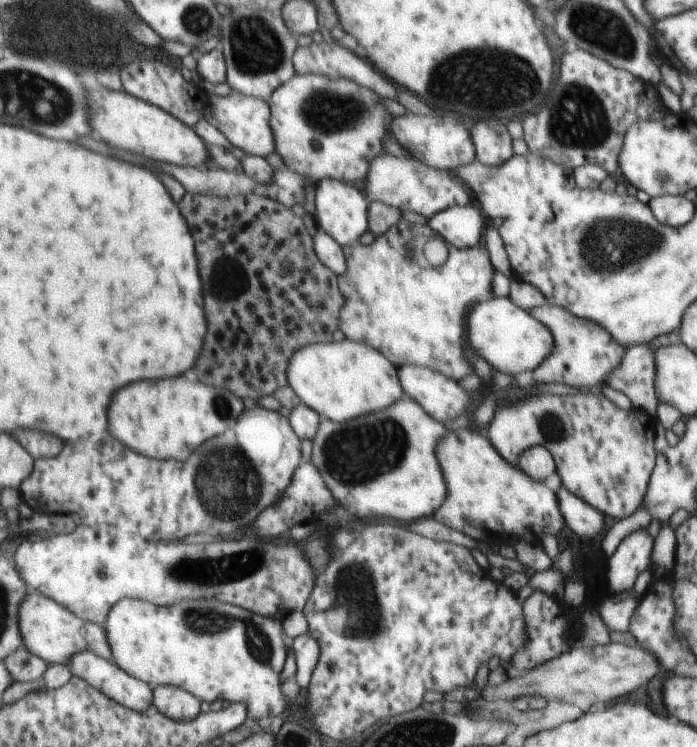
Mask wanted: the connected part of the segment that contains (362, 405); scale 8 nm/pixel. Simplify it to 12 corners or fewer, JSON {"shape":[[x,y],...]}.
{"shape":[[350,339],[302,346],[286,378],[335,423],[404,395],[397,367]]}

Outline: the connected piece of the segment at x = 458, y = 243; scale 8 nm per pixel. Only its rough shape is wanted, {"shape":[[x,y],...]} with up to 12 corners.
{"shape":[[475,202],[437,212],[427,224],[448,247],[484,238]]}

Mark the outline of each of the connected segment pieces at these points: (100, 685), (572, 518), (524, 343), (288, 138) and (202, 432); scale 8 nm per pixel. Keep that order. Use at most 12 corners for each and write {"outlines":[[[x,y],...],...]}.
{"outlines":[[[74,653],[66,665],[108,698],[136,712],[153,702],[149,684],[110,659]],[[558,488],[558,510],[574,534],[594,540],[604,516]],[[508,297],[468,316],[472,348],[513,377],[553,353],[553,336]],[[308,73],[267,100],[275,152],[354,185],[393,118],[354,80]],[[186,376],[124,386],[108,432],[138,454],[184,460],[245,409]]]}

